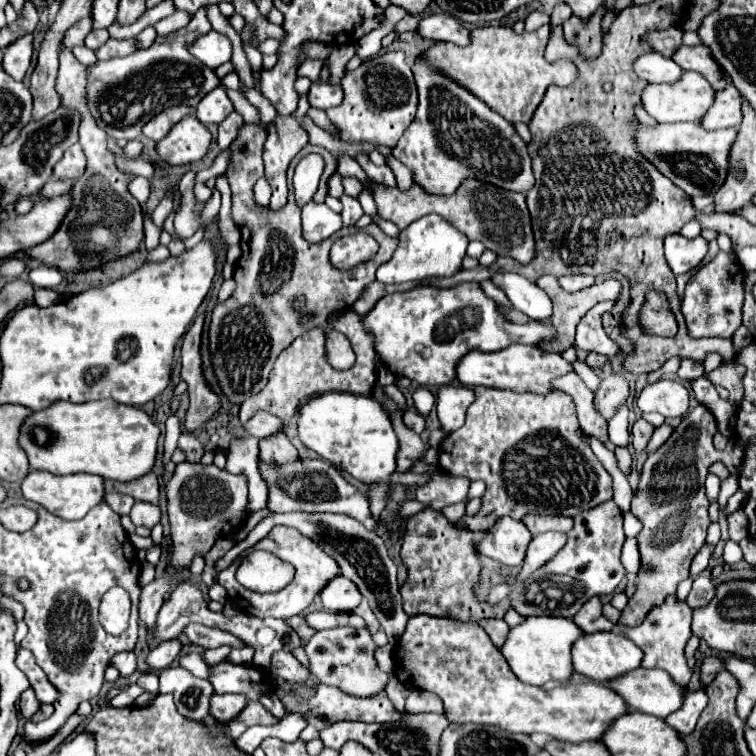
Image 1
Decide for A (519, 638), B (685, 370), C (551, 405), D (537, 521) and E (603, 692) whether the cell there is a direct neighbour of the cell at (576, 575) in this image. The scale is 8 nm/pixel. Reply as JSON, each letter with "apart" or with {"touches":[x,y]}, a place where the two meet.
{"A":{"touches":[549,616]},"B":"apart","C":{"touches":[591,507]},"D":{"touches":[572,525]},"E":"apart"}

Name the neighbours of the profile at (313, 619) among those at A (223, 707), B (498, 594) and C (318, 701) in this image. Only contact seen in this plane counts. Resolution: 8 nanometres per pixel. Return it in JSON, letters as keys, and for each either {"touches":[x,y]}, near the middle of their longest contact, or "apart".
{"A":"apart","B":"apart","C":"apart"}

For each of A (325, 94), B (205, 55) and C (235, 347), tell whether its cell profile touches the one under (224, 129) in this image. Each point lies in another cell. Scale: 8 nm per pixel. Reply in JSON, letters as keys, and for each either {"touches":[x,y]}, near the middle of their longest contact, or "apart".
{"A":"apart","B":"apart","C":{"touches":[236,135]}}

